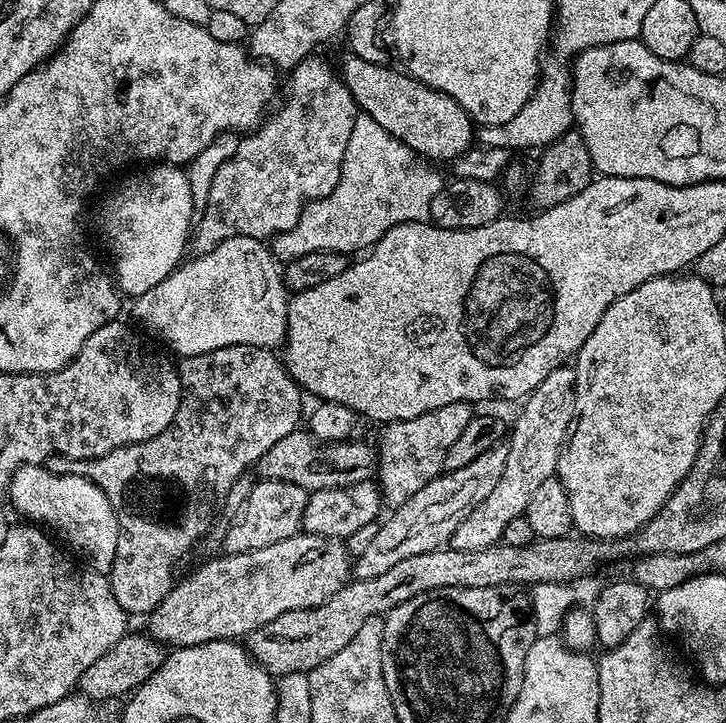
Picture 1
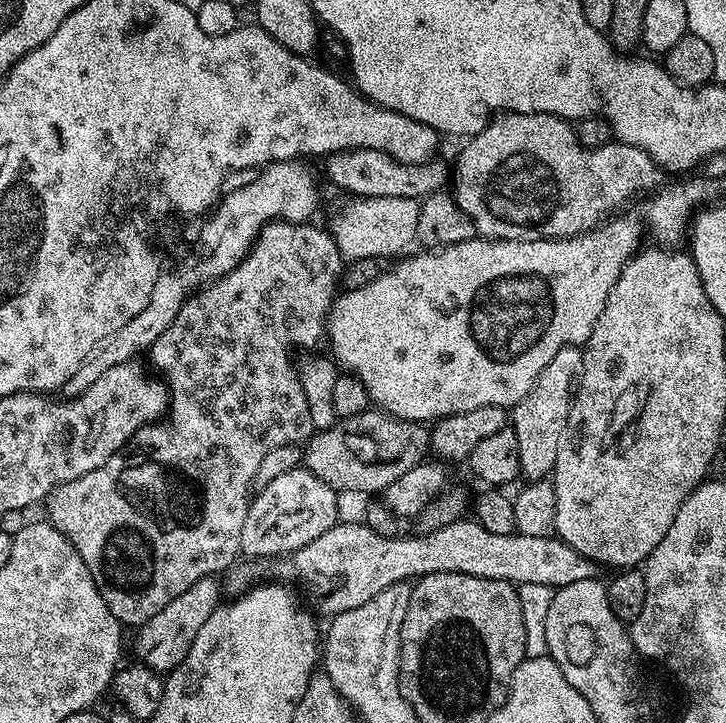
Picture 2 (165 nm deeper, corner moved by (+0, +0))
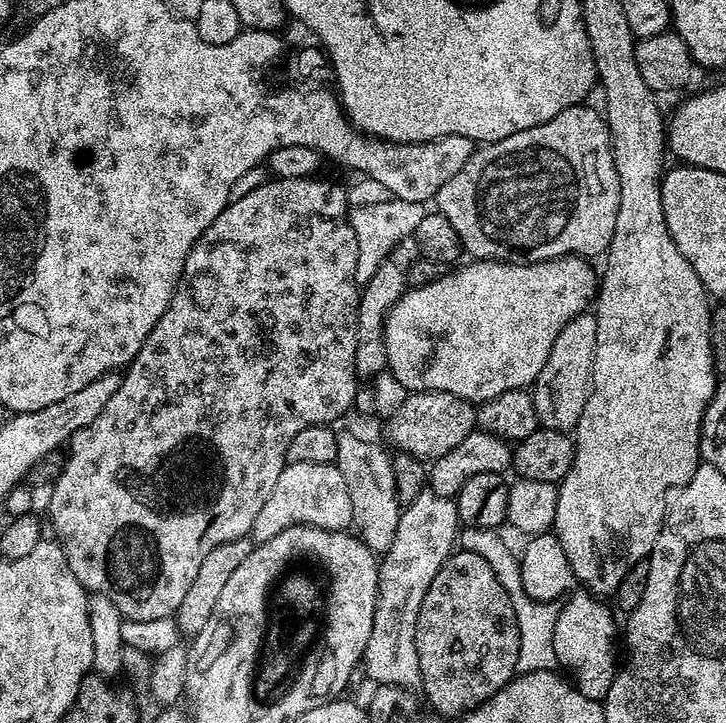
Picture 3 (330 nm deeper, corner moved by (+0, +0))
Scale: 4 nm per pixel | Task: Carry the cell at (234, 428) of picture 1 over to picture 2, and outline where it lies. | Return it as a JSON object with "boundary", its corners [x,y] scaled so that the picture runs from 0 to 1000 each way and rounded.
{"boundary":[[[398,304],[375,306],[360,317],[358,325],[348,333],[347,343],[343,344],[336,360],[328,362],[309,382],[259,409],[245,429],[240,445],[234,445],[229,462],[223,462],[207,483],[211,503],[208,508],[222,509],[227,515],[225,519],[229,521],[234,549],[229,574],[216,585],[191,592],[164,625],[154,629],[145,642],[135,645],[135,650],[124,650],[124,656],[83,669],[63,687],[65,723],[73,725],[99,751],[102,761],[107,761],[113,777],[118,777],[118,788],[124,788],[129,805],[138,812],[146,838],[152,838],[152,849],[157,849],[157,855],[165,859],[167,864],[200,863],[207,855],[212,855],[212,849],[218,849],[218,844],[223,844],[223,838],[229,838],[229,833],[240,833],[245,822],[262,816],[267,805],[302,793],[302,786],[318,787],[322,780],[320,768],[331,763],[333,722],[339,719],[344,682],[348,679],[347,669],[354,668],[353,657],[355,645],[361,642],[361,633],[366,633],[366,628],[372,628],[372,622],[383,617],[412,615],[431,602],[427,567],[421,562],[421,545],[416,545],[410,509],[405,498],[402,503],[401,487],[402,481],[433,480],[439,473],[441,465],[444,470],[449,459],[449,438],[457,429],[457,418],[463,414],[471,393],[470,378],[477,369],[456,322],[448,317],[445,321],[433,311],[434,308],[430,307],[402,310]]]}

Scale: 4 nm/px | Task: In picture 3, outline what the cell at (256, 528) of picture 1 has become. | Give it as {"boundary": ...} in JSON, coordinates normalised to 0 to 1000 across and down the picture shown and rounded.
{"boundary":[[[393,640],[388,656],[383,656],[383,667],[377,667],[377,678],[372,678],[372,689],[366,689],[361,705],[355,705],[355,716],[350,716],[344,740],[348,748],[362,750],[412,725],[456,736],[472,736],[486,729],[482,678],[477,678],[477,661],[471,661],[471,650],[466,650],[461,642]]]}

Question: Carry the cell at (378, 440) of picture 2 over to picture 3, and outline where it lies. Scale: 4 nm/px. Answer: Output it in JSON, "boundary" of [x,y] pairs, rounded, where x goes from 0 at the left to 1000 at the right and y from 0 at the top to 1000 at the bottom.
{"boundary":[[[570,542],[558,549],[534,581],[533,613],[545,625],[563,625],[581,638],[594,639],[625,622],[625,617],[656,592],[656,564],[649,553],[613,542]]]}

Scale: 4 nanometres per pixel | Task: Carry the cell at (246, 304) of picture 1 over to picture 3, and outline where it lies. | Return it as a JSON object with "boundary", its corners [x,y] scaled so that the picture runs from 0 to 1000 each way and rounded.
{"boundary":[[[468,595],[464,596],[463,604],[466,628],[461,645],[471,650],[471,661],[477,661],[477,678],[482,678],[489,740],[494,741],[496,748],[512,763],[528,766],[543,750],[554,707],[551,686],[545,682],[540,631],[528,613],[523,615],[512,609],[500,609],[485,598]]]}

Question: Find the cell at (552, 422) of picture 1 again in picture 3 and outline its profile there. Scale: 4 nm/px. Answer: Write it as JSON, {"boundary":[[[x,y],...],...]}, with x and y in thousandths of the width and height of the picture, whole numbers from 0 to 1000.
{"boundary":[[[806,434],[780,445],[769,467],[763,467],[763,479],[758,479],[758,495],[752,495],[747,517],[741,517],[737,531],[730,537],[736,567],[748,591],[781,599],[792,593],[802,573],[802,562],[807,562],[810,538],[815,530],[815,502],[822,462],[820,436]]]}

